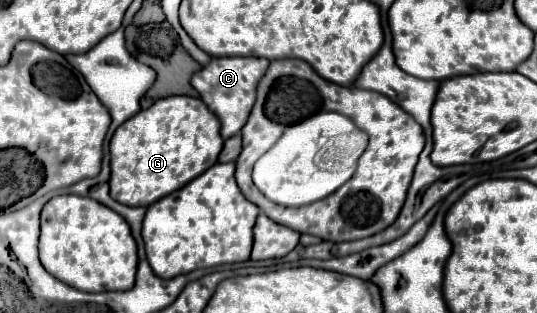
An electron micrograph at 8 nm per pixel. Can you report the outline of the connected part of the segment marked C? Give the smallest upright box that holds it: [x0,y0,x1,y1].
[192,57,270,131]

